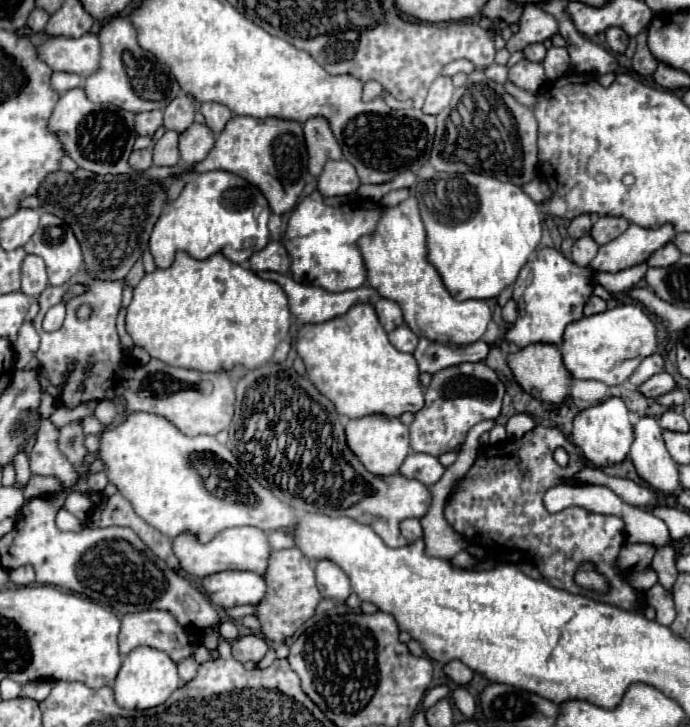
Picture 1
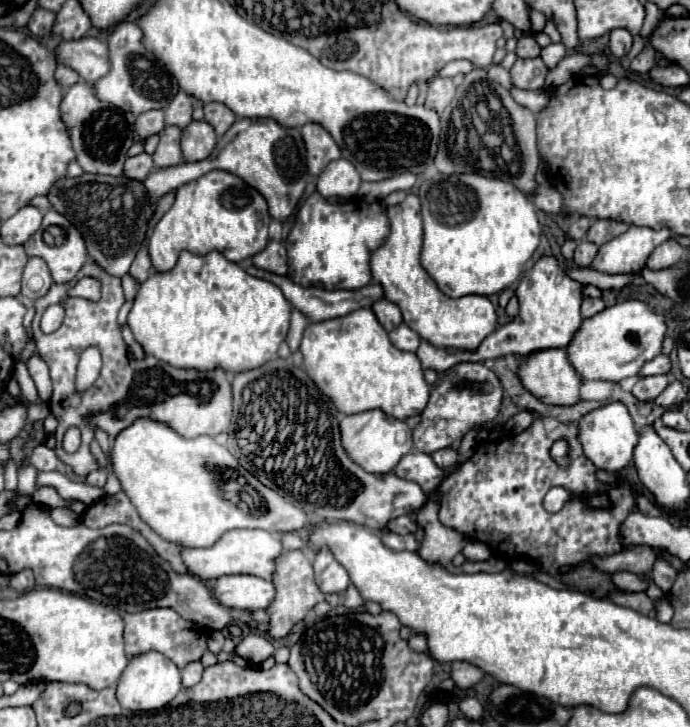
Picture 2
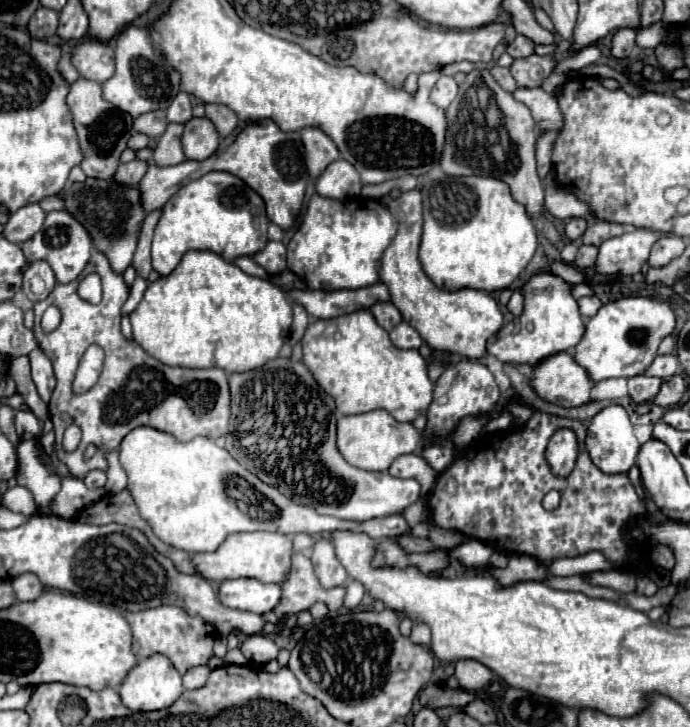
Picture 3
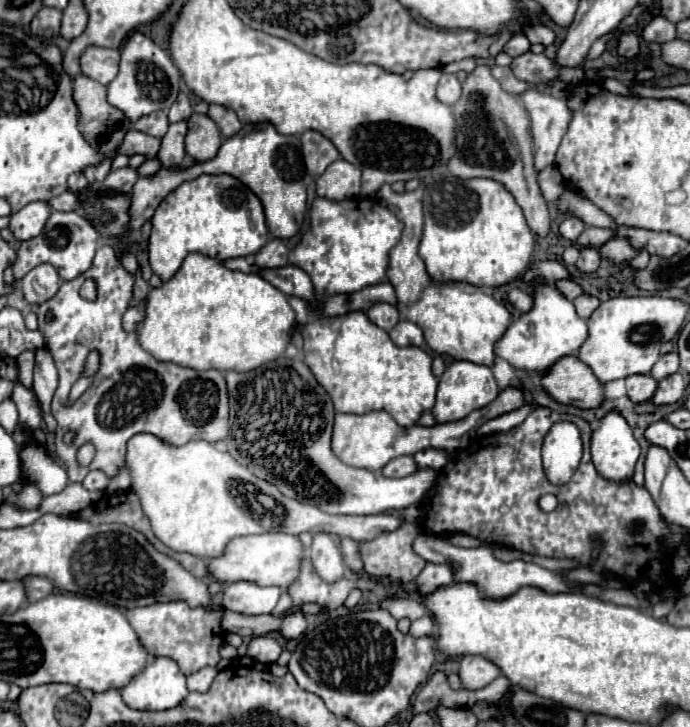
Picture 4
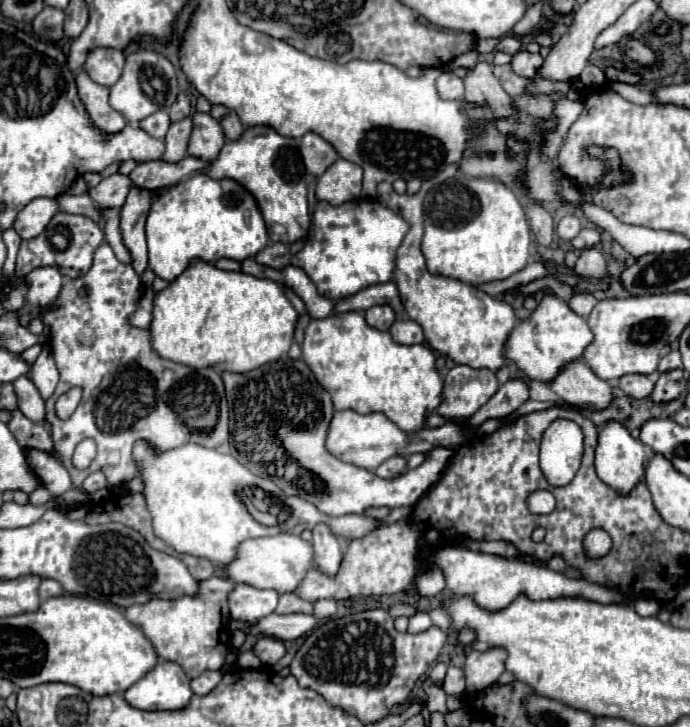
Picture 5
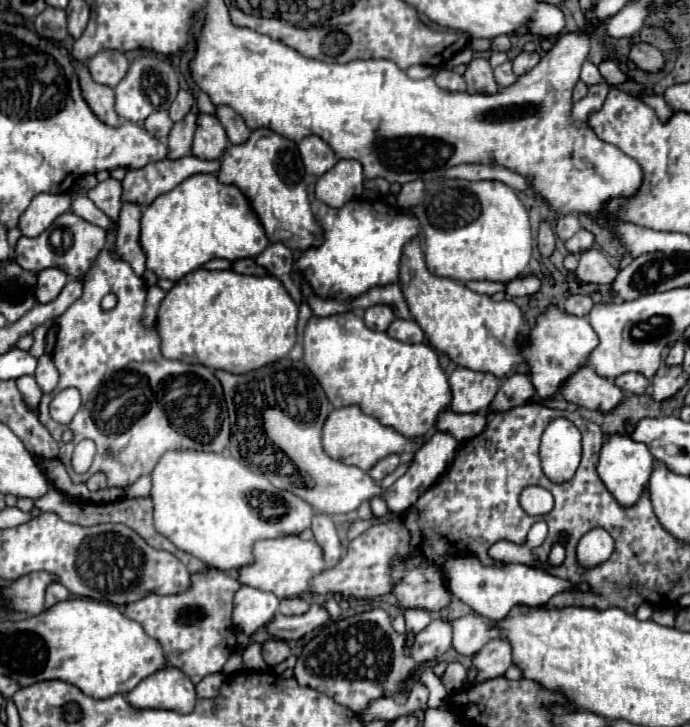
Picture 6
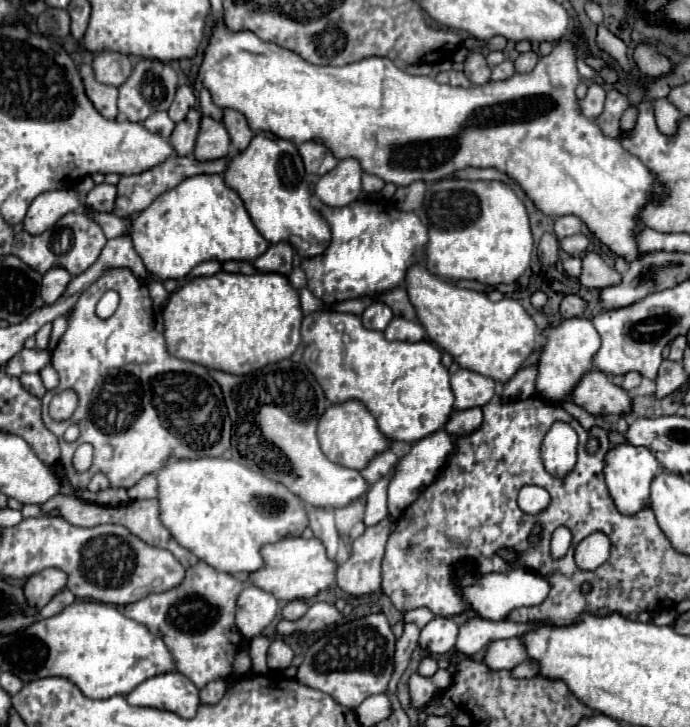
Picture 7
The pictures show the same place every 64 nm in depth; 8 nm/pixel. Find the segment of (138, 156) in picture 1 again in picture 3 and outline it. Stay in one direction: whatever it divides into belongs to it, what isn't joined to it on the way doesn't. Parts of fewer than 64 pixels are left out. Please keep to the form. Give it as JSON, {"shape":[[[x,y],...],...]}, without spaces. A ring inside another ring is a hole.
{"shape":[[[132,160],[132,162],[120,164],[114,174],[114,180],[122,182],[126,186],[136,186],[142,180],[142,176],[146,174],[148,166],[150,166],[150,162],[146,162],[146,160]]]}

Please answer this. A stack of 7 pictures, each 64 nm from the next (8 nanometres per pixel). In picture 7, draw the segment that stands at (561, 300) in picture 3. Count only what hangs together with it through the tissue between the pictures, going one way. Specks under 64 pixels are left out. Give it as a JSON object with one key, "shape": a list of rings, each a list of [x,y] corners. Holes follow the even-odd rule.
{"shape":[[[566,318],[558,326],[548,326],[544,332],[544,346],[538,358],[538,382],[536,392],[550,404],[566,400],[576,382],[592,370],[592,358],[600,348],[600,336],[588,318]]]}

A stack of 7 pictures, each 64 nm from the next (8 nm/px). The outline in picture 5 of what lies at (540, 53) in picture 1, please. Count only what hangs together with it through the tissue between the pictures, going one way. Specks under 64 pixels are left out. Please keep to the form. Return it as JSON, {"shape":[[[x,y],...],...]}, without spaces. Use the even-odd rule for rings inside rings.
{"shape":[[[506,36],[506,38],[498,44],[498,48],[496,48],[496,50],[500,50],[500,52],[506,52],[506,54],[514,56],[520,48],[522,48],[522,40],[520,40],[518,36]]]}

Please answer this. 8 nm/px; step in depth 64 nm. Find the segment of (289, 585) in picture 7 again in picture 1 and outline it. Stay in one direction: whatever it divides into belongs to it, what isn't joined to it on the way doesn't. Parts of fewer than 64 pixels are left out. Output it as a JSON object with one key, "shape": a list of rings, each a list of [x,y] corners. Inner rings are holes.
{"shape":[[[254,526],[226,528],[206,544],[198,542],[194,538],[194,534],[178,534],[178,538],[172,538],[172,546],[174,546],[174,554],[180,562],[180,568],[196,578],[206,578],[206,576],[222,572],[222,570],[250,570],[256,574],[264,574],[268,556],[272,552],[272,548],[268,546],[266,532],[262,532]]]}

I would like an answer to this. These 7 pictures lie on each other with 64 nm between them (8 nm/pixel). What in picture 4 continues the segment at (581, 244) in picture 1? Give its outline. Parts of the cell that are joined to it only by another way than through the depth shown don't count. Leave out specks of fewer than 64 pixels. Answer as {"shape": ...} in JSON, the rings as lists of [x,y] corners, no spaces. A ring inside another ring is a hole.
{"shape":[[[580,248],[580,258],[576,262],[580,272],[596,272],[600,262],[602,258],[600,258],[598,248]]]}

